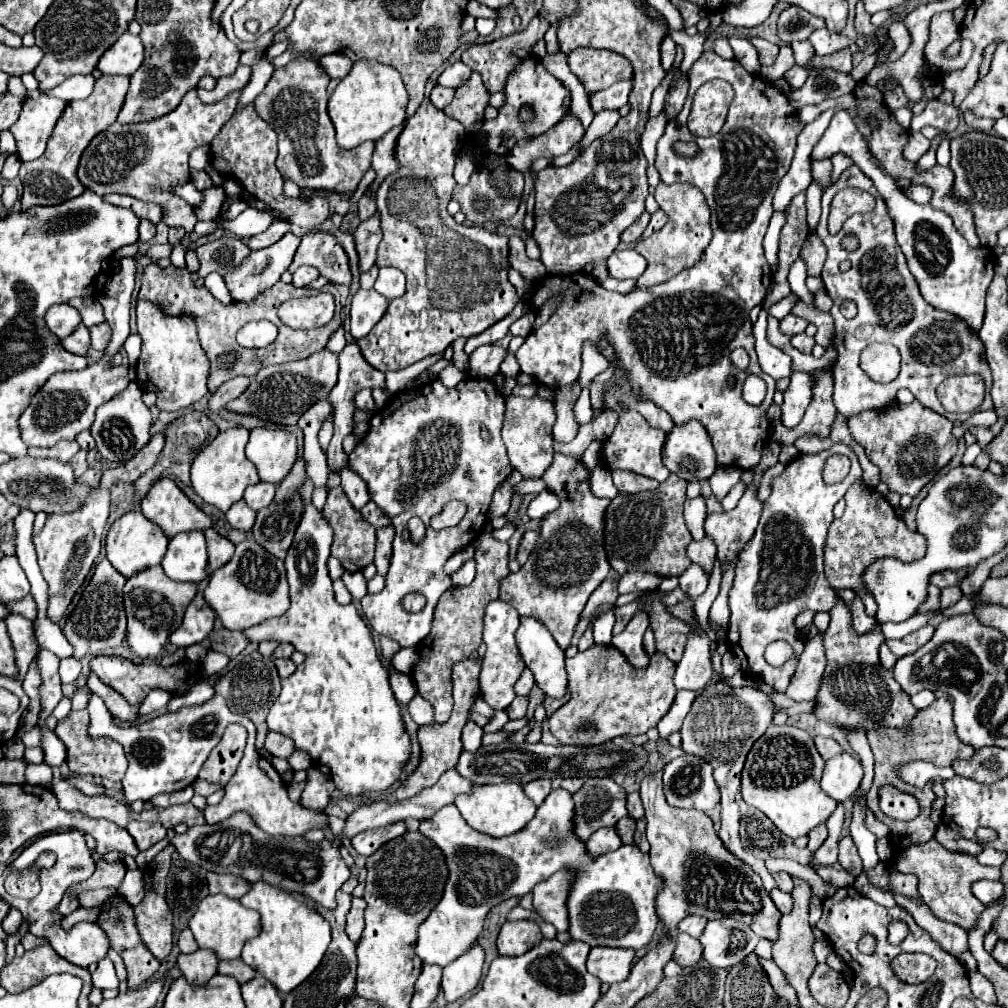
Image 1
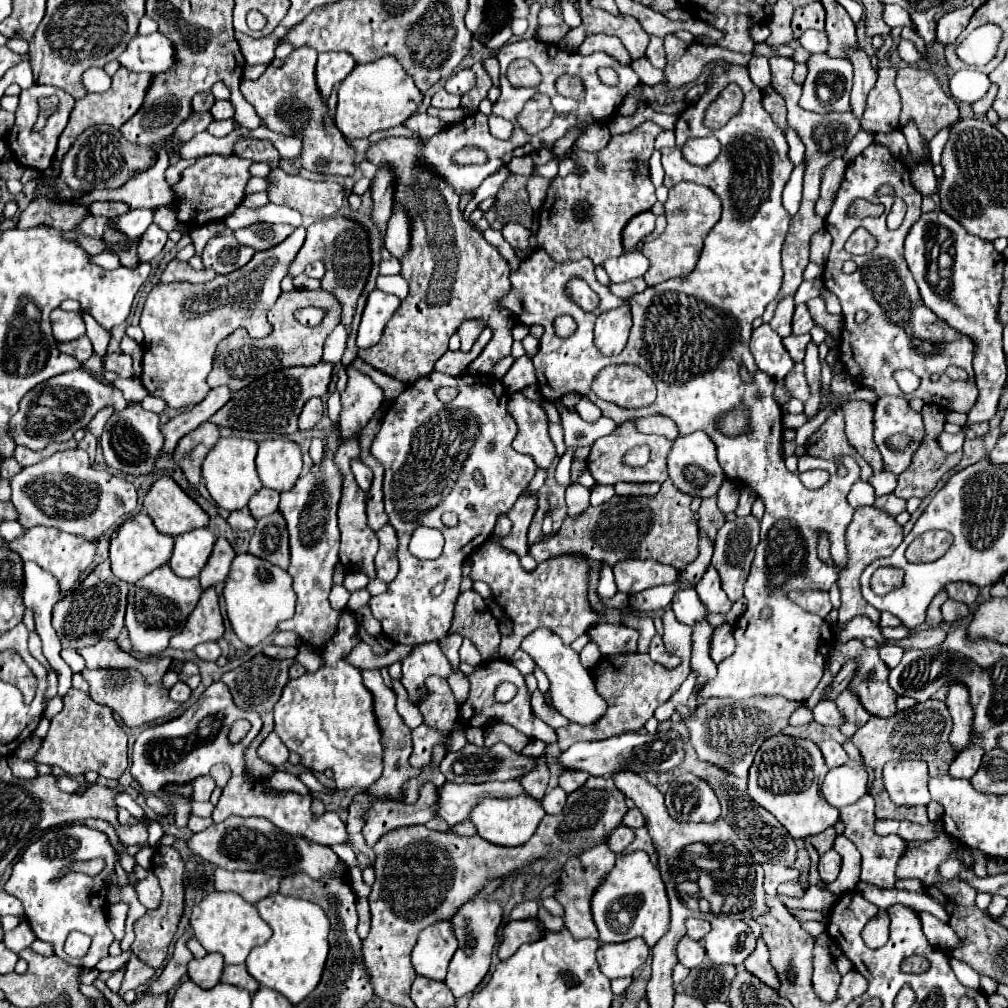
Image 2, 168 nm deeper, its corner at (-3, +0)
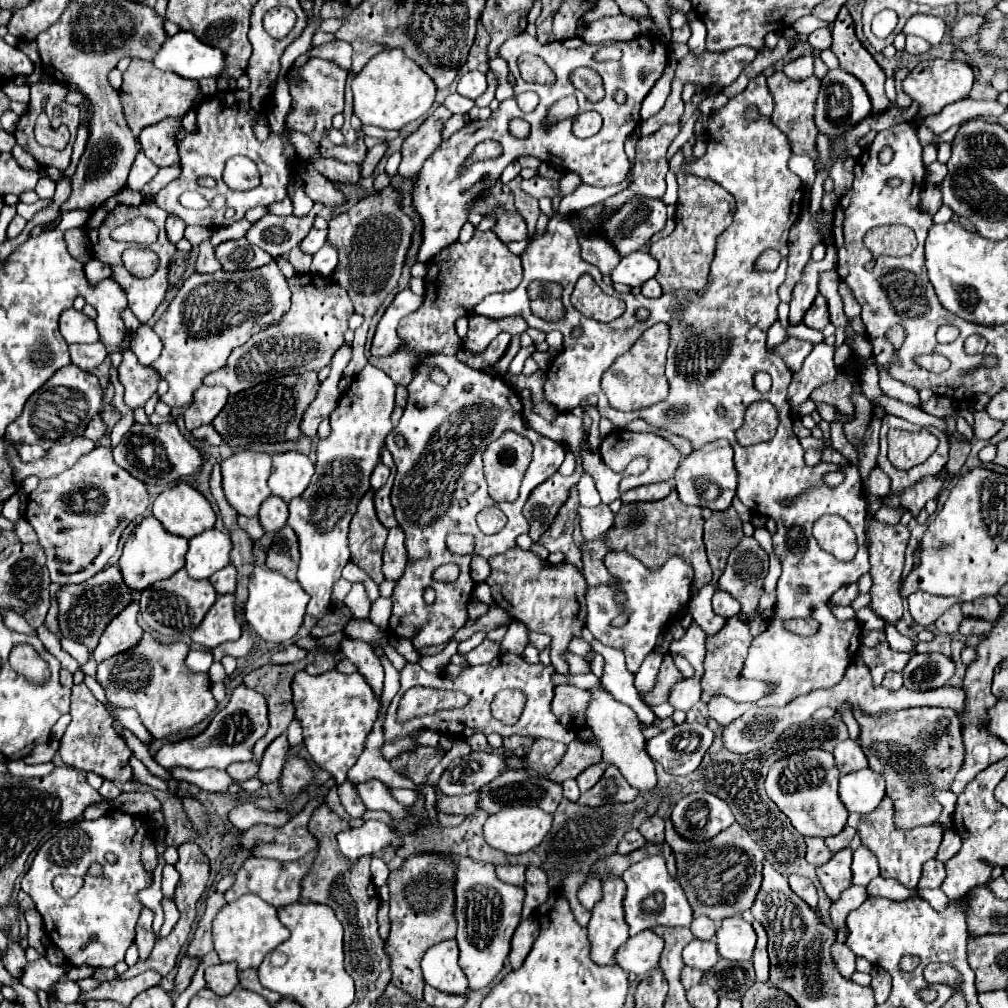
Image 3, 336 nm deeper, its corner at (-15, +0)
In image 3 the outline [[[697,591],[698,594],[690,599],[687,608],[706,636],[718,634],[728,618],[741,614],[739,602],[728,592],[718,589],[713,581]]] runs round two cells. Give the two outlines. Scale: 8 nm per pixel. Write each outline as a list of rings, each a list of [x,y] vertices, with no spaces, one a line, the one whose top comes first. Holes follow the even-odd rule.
[[[709,581],[697,590],[698,594],[690,599],[687,606],[689,613],[693,616],[693,621],[703,629],[706,636],[718,634],[728,619],[728,617],[715,614],[712,610],[712,597],[716,589],[715,583]]]
[[[716,589],[712,597],[712,610],[715,614],[724,617],[735,617],[741,614],[741,606],[731,594],[721,589]]]

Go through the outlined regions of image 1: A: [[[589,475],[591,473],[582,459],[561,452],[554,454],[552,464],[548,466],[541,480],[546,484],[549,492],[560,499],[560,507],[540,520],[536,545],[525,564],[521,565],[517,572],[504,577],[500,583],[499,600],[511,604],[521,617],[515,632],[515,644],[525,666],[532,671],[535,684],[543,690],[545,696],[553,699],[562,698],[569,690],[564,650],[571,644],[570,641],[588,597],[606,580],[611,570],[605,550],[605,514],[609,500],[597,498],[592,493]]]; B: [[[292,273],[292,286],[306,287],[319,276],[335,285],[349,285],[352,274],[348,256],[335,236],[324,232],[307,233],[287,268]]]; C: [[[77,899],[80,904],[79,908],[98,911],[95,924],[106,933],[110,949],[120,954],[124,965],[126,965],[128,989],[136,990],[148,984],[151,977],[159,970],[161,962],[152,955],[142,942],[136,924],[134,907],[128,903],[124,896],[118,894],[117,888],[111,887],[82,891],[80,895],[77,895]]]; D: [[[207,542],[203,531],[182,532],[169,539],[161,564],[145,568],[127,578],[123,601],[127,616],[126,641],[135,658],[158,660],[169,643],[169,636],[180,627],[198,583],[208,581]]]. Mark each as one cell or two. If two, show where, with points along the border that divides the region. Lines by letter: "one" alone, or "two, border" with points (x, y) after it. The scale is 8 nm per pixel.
A: two, border (521, 617), (535, 617), (548, 630), (555, 643), (563, 651)
B: two, border (292, 273), (300, 265), (306, 264), (315, 267), (321, 275)
C: one
D: two, border (161, 564), (163, 571), (175, 581), (191, 581), (196, 585)

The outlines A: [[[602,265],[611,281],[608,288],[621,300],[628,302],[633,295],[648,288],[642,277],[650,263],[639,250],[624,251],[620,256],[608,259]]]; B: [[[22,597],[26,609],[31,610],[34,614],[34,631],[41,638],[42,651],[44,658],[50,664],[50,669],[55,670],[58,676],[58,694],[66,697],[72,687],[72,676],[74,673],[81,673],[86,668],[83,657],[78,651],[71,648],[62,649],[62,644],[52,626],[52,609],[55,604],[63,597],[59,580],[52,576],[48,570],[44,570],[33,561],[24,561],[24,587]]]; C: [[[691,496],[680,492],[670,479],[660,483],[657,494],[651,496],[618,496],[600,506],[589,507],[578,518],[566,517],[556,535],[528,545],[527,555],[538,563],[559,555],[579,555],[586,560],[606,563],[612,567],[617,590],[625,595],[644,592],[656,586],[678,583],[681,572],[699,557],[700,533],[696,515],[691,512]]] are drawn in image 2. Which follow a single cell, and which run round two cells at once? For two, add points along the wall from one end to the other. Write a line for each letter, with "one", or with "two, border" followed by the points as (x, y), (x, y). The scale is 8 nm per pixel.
A: two, border (641, 277), (639, 276), (624, 282), (611, 283)
B: two, border (61, 648), (59, 654), (74, 672)
C: two, border (611, 566), (616, 561), (623, 559), (649, 558), (674, 566), (680, 572)

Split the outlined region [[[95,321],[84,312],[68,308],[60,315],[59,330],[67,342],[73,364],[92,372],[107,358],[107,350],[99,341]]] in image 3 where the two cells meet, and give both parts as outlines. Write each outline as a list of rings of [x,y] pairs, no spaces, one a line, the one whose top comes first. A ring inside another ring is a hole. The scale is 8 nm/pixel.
[[[68,308],[60,315],[59,330],[67,345],[77,343],[94,343],[99,341],[95,321],[84,312]]]
[[[100,341],[70,344],[68,349],[72,363],[87,372],[95,370],[108,355],[104,344]]]

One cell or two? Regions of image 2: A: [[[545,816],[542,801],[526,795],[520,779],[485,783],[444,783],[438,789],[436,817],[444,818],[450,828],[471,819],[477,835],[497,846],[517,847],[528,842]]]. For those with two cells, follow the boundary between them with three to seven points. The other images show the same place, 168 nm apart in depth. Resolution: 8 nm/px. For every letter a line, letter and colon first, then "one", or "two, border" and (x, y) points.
A: two, border (525, 794), (508, 798), (485, 797), (469, 811), (470, 818)

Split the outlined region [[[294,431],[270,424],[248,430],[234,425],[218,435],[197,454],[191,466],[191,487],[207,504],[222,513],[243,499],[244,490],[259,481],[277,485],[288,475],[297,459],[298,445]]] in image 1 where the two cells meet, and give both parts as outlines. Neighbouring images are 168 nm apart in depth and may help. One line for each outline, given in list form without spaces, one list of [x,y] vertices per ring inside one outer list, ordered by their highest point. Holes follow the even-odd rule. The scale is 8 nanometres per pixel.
[[[267,424],[249,431],[245,453],[256,466],[259,481],[277,485],[288,475],[298,455],[296,441],[294,431],[282,425]]]
[[[234,425],[218,432],[218,435],[197,454],[191,466],[191,487],[207,504],[222,513],[243,499],[244,490],[259,482],[256,466],[246,457],[245,446],[249,440],[249,430]]]

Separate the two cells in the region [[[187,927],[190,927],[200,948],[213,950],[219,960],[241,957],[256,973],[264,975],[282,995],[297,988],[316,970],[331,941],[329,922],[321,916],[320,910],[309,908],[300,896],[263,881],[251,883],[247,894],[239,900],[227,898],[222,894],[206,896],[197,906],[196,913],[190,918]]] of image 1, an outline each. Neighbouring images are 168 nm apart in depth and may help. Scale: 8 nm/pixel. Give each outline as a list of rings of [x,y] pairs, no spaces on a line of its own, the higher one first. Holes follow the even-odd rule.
[[[269,882],[251,883],[247,894],[244,894],[243,898],[239,898],[239,902],[244,907],[260,913],[261,917],[261,932],[258,936],[245,942],[241,950],[241,959],[256,973],[264,975],[278,989],[279,993],[286,995],[287,992],[291,992],[292,989],[302,984],[322,962],[331,941],[329,922],[321,916],[320,910],[309,908],[300,896],[285,892],[282,888],[269,884]]]
[[[213,894],[201,900],[187,927],[190,927],[200,948],[213,950],[219,960],[232,960],[241,957],[241,950],[247,940],[260,934],[261,917],[260,913],[244,907],[239,900]]]

